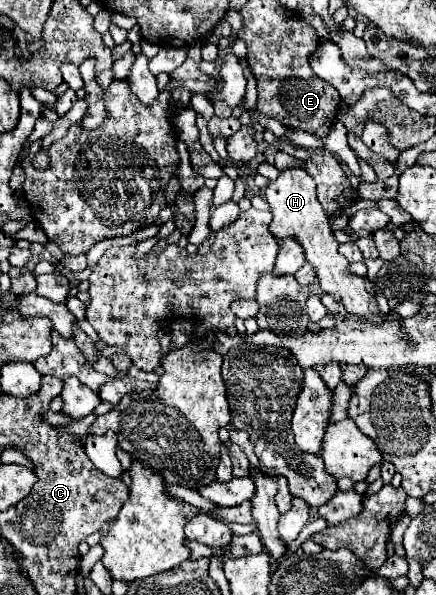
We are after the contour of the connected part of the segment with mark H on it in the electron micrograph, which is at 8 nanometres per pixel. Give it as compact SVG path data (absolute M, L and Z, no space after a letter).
M302 167L282 169L280 175L272 179L264 189L264 197L270 203L270 211L272 211L272 223L270 223L272 233L278 239L296 237L300 241L306 253L306 261L310 261L316 267L316 275L320 279L322 291L334 295L350 315L362 317L366 321L378 323L378 321L386 321L388 317L394 317L392 313L382 315L378 311L374 291L368 279L348 273L348 261L338 253L338 241L334 239L328 217L322 211L320 201L316 199L316 183Z

